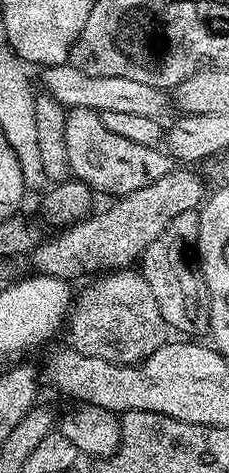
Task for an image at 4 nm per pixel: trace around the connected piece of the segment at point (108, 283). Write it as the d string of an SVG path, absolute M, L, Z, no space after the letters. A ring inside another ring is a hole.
M133 268L106 273L89 285L81 296L76 295L69 312L69 324L70 320L70 347L114 364L138 364L163 345L169 336L153 290L143 274Z

